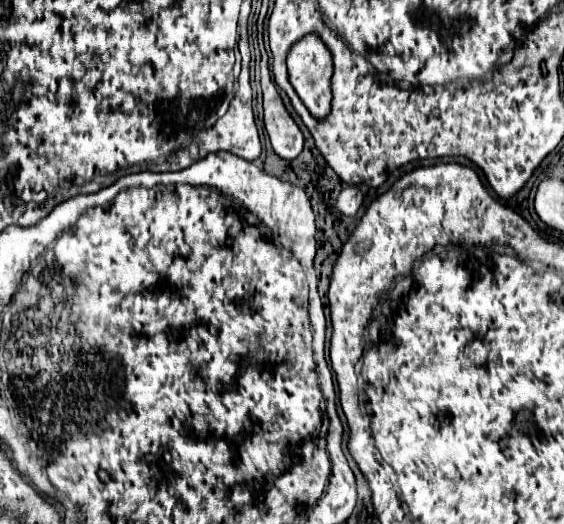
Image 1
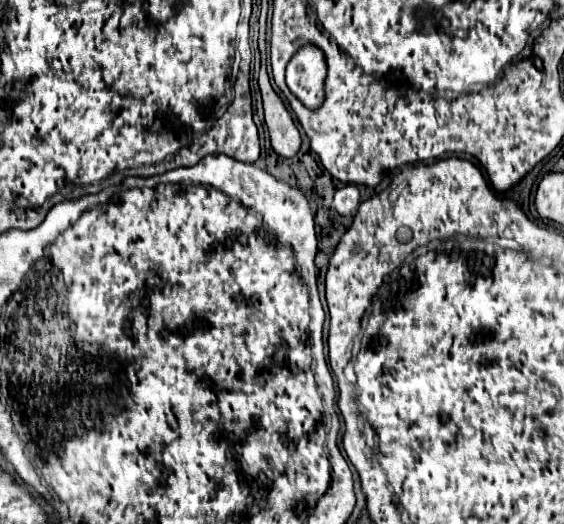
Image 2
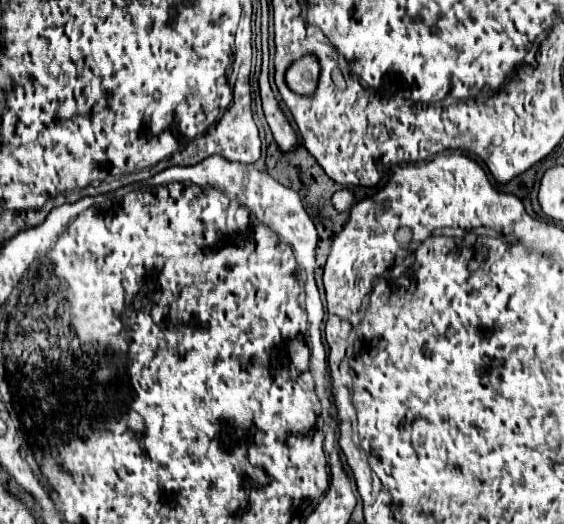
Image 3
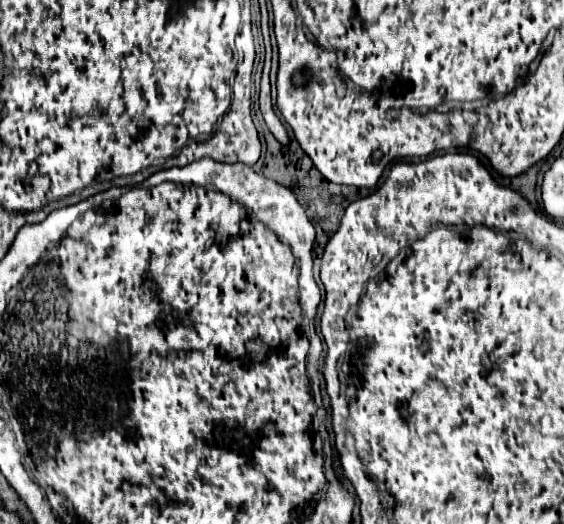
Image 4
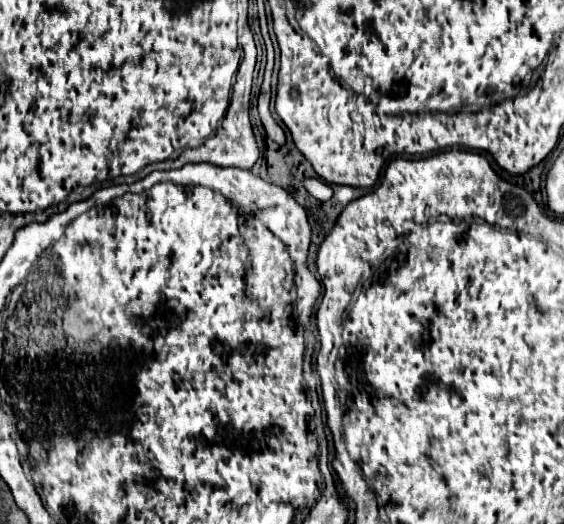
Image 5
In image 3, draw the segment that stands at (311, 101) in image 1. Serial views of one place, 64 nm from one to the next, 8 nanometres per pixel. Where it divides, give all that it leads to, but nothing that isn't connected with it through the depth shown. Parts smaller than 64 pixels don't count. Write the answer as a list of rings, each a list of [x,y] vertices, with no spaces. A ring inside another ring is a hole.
[[[312,54],[292,62],[292,66],[286,72],[288,88],[300,96],[310,96],[312,92],[316,92],[318,78],[320,78],[320,62]]]

